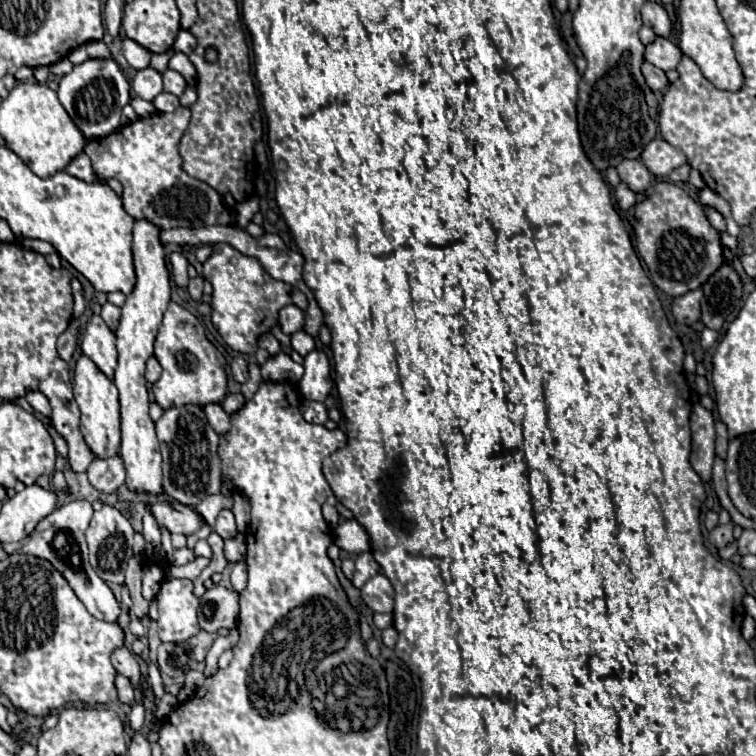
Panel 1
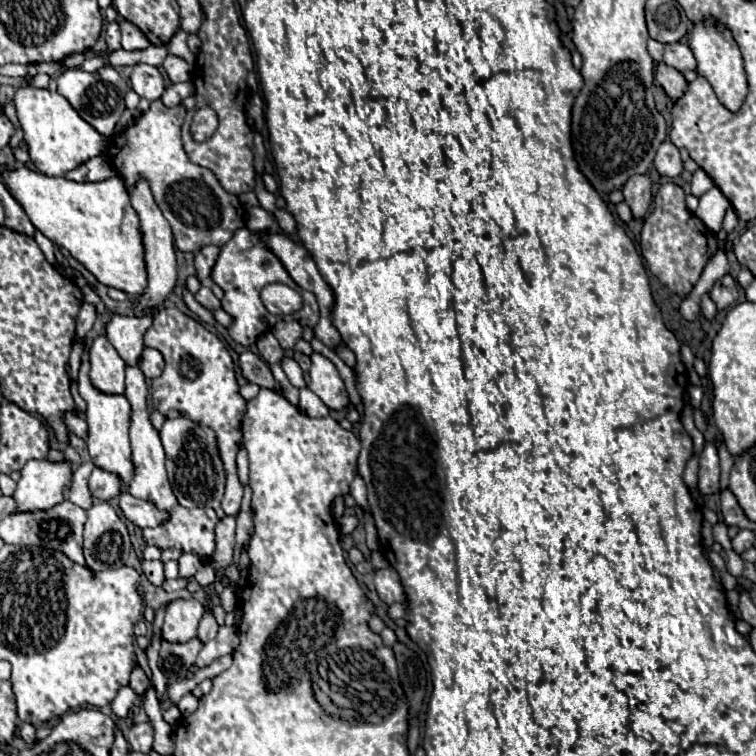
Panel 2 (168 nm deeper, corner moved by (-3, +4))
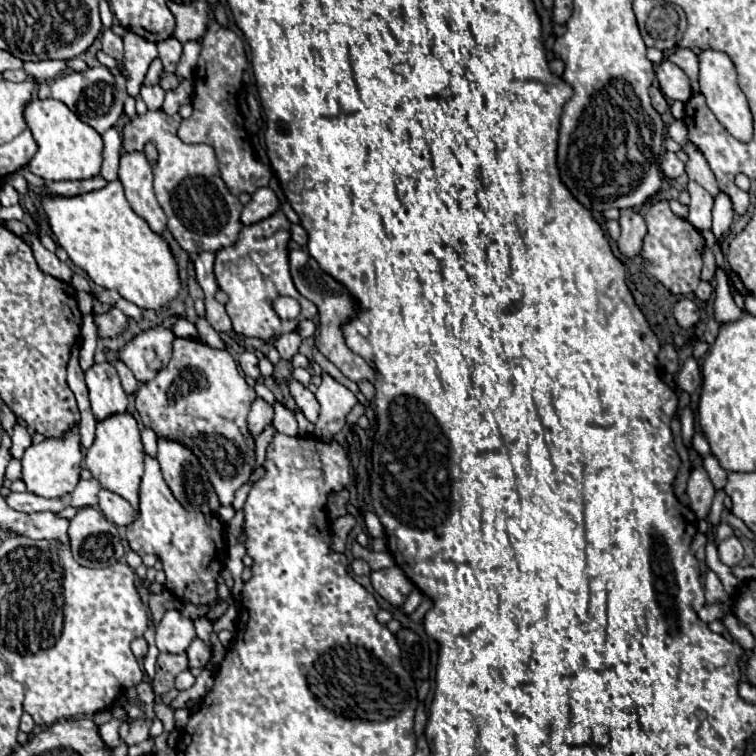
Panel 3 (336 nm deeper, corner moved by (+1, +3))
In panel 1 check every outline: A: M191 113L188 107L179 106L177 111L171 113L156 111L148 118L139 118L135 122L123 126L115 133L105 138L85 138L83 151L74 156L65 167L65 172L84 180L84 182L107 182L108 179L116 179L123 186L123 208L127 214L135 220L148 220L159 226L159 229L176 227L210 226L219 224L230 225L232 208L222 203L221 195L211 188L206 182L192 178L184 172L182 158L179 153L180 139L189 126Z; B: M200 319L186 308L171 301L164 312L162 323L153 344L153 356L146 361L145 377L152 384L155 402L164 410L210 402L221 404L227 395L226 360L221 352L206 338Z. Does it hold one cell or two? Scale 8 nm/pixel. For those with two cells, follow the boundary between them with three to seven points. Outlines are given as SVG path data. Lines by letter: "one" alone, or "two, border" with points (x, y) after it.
A: two, border (83, 150), (89, 157), (90, 165), (97, 180)
B: two, border (153, 354), (161, 368), (161, 372), (152, 385)

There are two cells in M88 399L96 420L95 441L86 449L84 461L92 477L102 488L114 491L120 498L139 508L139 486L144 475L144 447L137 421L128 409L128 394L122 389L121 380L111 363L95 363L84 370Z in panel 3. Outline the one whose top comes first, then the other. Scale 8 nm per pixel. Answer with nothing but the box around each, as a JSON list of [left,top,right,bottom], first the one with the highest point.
[[84,363,128,421],[84,410,144,508]]

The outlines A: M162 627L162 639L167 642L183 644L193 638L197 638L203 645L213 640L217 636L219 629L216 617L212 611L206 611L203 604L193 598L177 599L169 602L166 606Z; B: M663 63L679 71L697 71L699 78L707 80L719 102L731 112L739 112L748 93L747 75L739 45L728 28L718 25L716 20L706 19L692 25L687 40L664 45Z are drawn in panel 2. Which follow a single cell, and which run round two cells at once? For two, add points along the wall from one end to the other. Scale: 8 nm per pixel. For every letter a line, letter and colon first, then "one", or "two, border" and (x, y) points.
A: two, border (205, 610), (198, 621), (196, 637)
B: two, border (687, 40), (687, 45), (694, 56), (696, 69)

